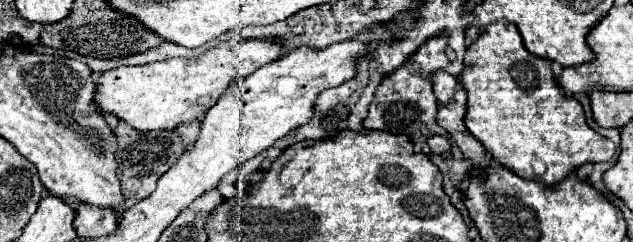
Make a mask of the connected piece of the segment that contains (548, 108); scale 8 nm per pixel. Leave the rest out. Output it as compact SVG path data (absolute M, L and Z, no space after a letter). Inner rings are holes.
M496 21L484 29L484 33L466 49L464 69L458 77L462 87L468 93L466 103L466 129L492 153L492 157L520 175L522 179L542 181L546 185L556 185L564 177L568 177L582 163L598 163L608 161L614 155L614 143L596 131L592 131L586 123L584 109L574 97L566 97L560 85L556 83L552 63L528 53L522 43L520 31L510 21ZM540 159L544 163L544 173L534 169L534 161Z

